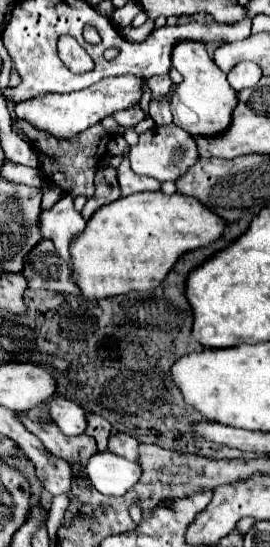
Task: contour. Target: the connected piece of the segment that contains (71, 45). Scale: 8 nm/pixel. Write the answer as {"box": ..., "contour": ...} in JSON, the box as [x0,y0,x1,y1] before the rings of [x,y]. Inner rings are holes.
{"box":[59,37,93,73],"contour":[[[73,37],[59,39],[59,57],[73,73],[85,73],[93,69],[93,59],[85,53],[85,49]]]}

